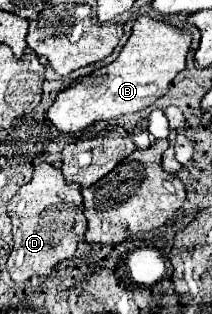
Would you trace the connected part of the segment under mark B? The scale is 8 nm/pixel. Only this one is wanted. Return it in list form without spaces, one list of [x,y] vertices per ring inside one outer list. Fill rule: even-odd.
[[[140,16],[134,22],[132,34],[118,58],[112,64],[102,66],[98,72],[78,78],[66,90],[62,90],[46,116],[60,132],[76,134],[98,120],[112,120],[122,114],[140,112],[168,92],[174,76],[186,66],[188,50],[190,36],[184,30],[168,26],[166,22],[150,16]]]

